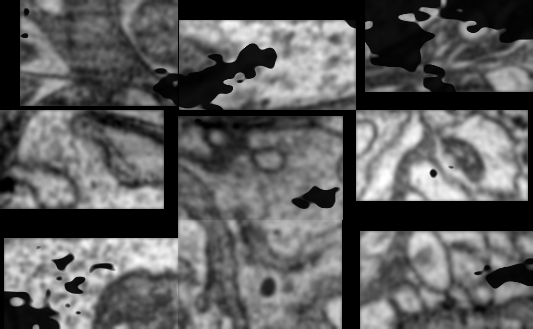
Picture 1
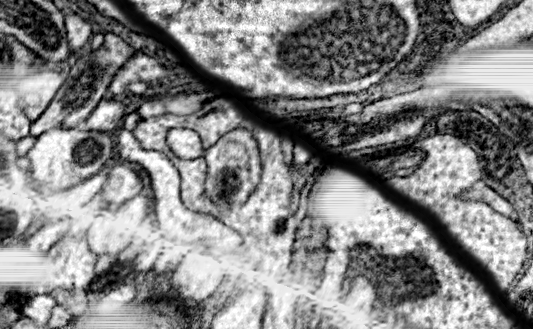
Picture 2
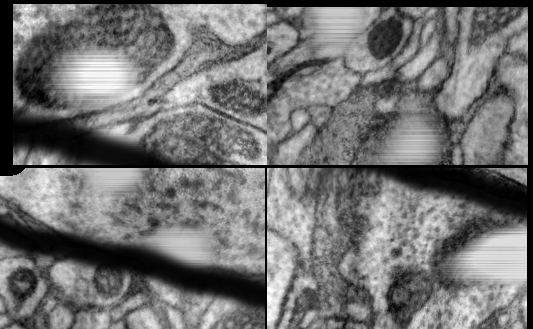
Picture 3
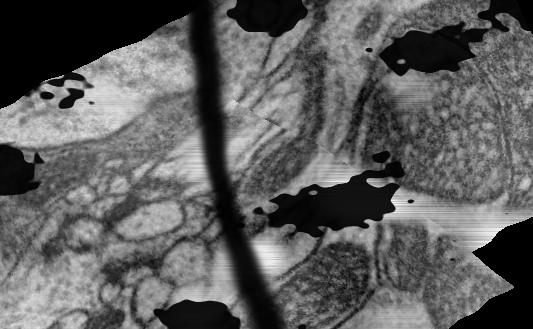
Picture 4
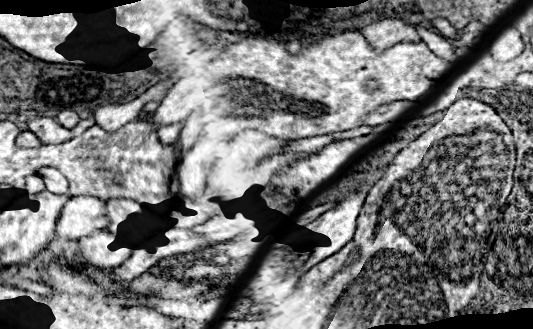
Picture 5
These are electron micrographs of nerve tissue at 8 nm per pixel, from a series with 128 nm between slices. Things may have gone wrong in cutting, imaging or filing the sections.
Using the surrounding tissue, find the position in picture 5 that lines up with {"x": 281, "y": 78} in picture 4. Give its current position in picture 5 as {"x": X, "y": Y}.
{"x": 348, "y": 142}

